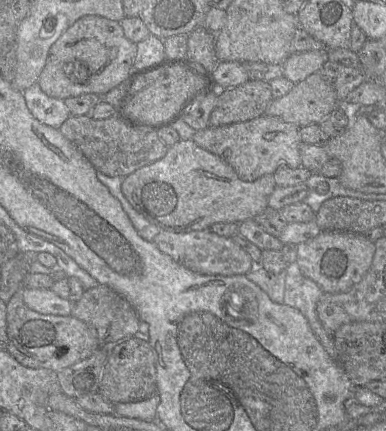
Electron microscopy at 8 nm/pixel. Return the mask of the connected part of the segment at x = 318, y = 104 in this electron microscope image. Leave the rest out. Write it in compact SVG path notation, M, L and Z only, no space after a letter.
M316 72L294 84L284 96L272 99L264 115L278 117L301 128L321 123L338 106L334 88Z

